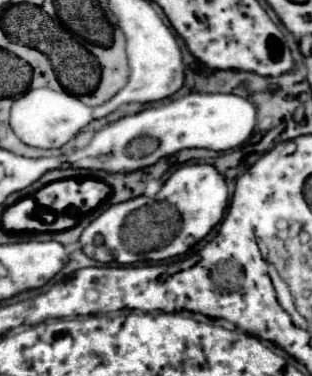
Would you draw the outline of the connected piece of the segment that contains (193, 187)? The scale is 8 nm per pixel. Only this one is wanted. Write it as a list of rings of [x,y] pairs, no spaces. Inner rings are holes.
[[[213,165],[185,167],[183,175],[173,175],[177,181],[167,181],[153,199],[131,199],[111,205],[95,221],[87,225],[79,243],[87,257],[99,263],[139,263],[165,261],[183,255],[189,247],[199,243],[221,219],[227,207],[227,185]],[[95,235],[105,239],[103,245],[93,245]]]

